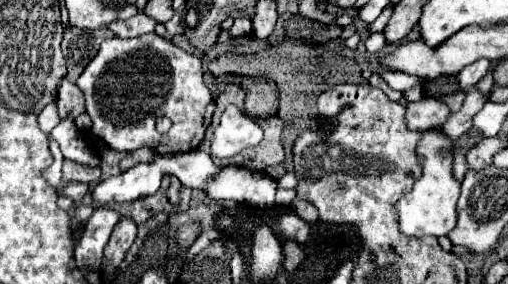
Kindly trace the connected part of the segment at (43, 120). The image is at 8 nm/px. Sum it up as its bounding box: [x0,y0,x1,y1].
[39,103,61,133]

